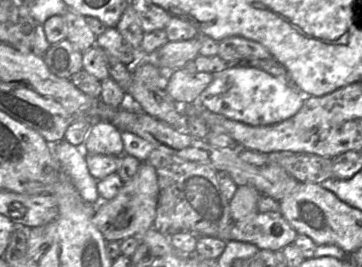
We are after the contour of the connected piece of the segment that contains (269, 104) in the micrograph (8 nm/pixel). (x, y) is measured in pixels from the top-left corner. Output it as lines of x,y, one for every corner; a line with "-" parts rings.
234,66
219,73
212,73
214,78
201,93
198,104
201,108
220,114
228,119
251,126
268,126
280,123
294,116
303,106
305,96
289,82
276,78
260,68

